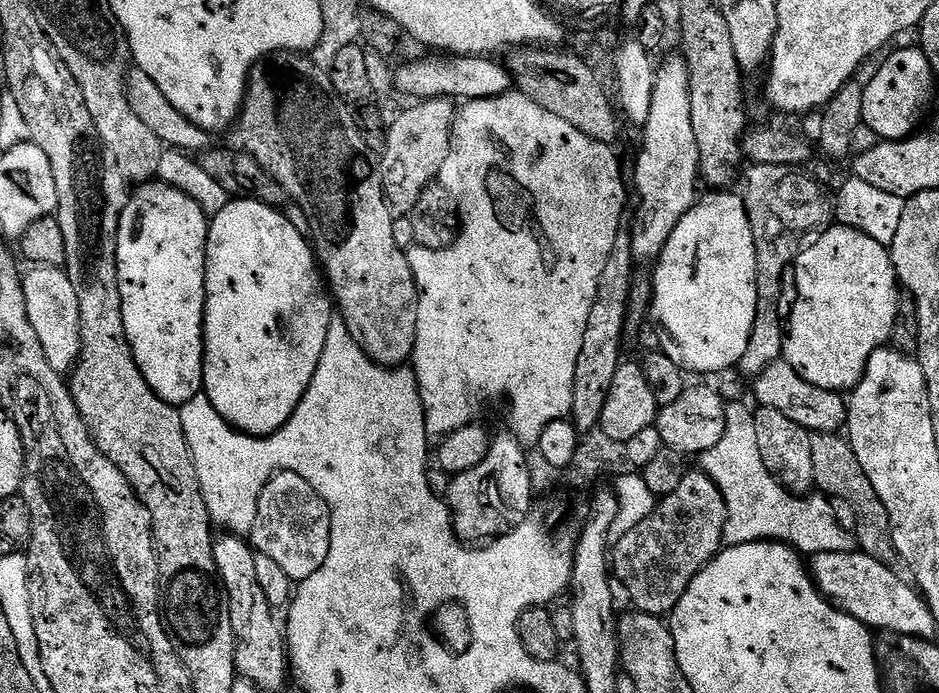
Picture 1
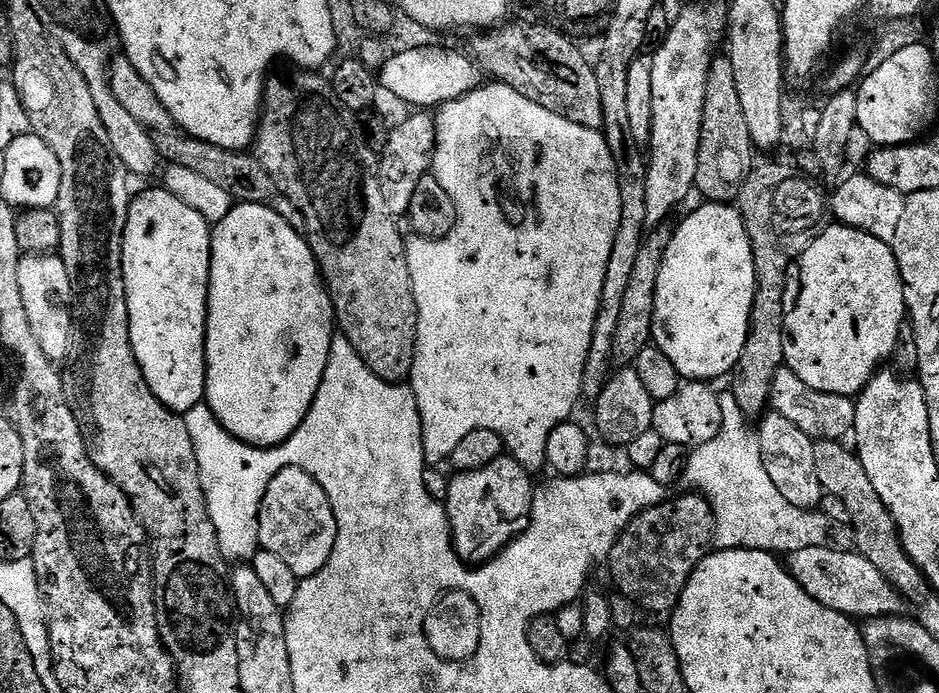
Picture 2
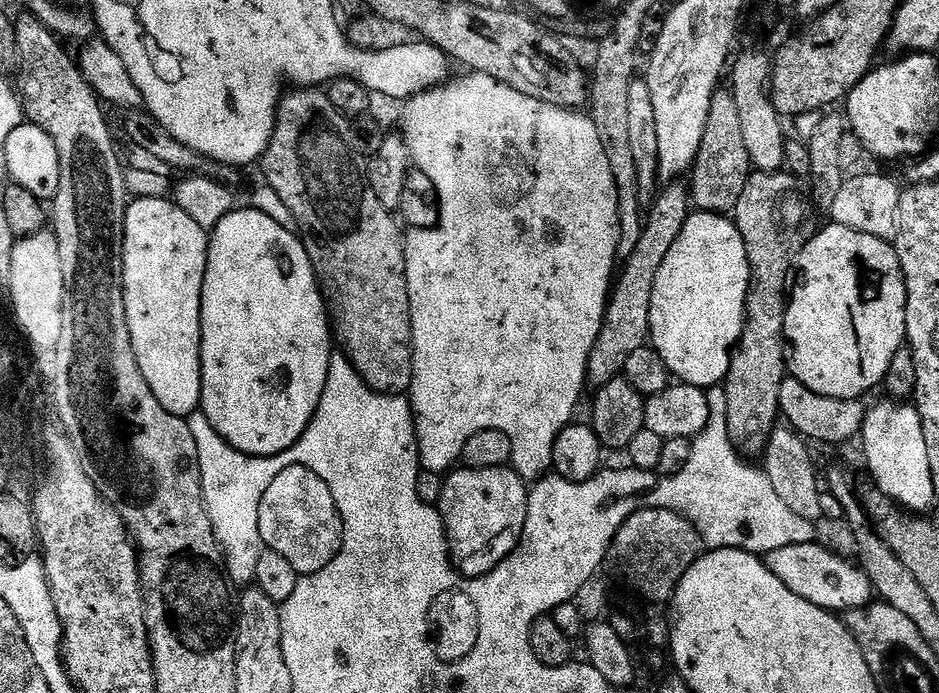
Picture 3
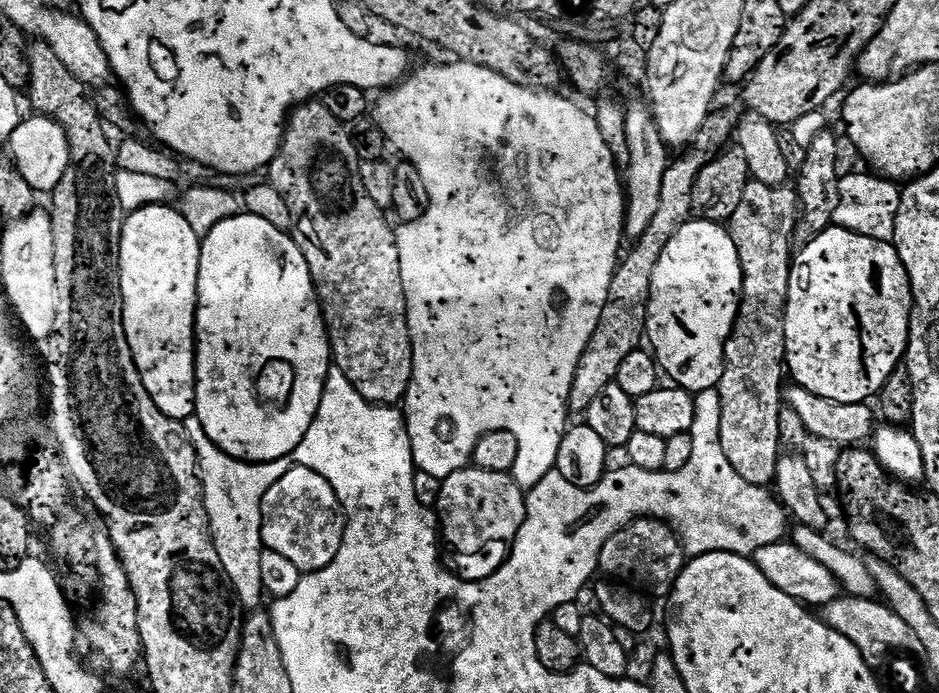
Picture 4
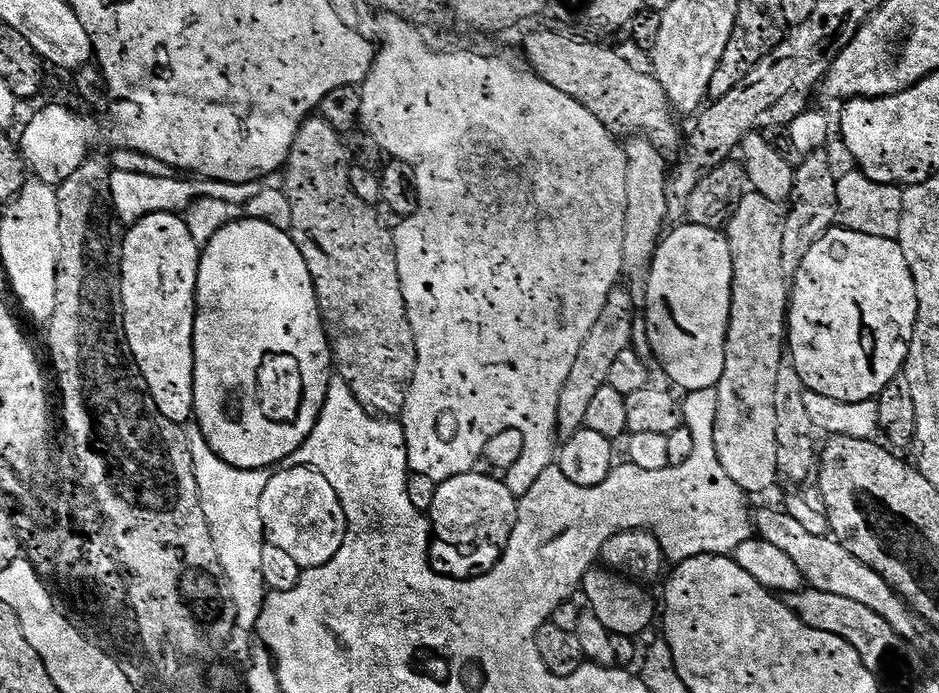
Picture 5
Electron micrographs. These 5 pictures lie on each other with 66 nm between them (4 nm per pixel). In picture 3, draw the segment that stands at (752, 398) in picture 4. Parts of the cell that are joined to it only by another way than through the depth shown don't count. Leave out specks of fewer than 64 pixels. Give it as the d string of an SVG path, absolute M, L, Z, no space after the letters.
M753 171L751 178L746 182L746 190L742 190L742 198L738 198L738 206L734 213L734 223L738 234L742 234L742 242L746 242L746 258L752 267L752 287L748 290L748 305L744 311L744 332L732 353L732 365L722 387L726 394L728 429L732 443L740 449L741 453L749 457L759 457L764 452L772 432L778 427L780 387L786 378L784 319L790 299L788 271L791 268L793 271L794 268L792 235L803 226L804 219L808 216L809 200L810 196L805 185L791 171Z

